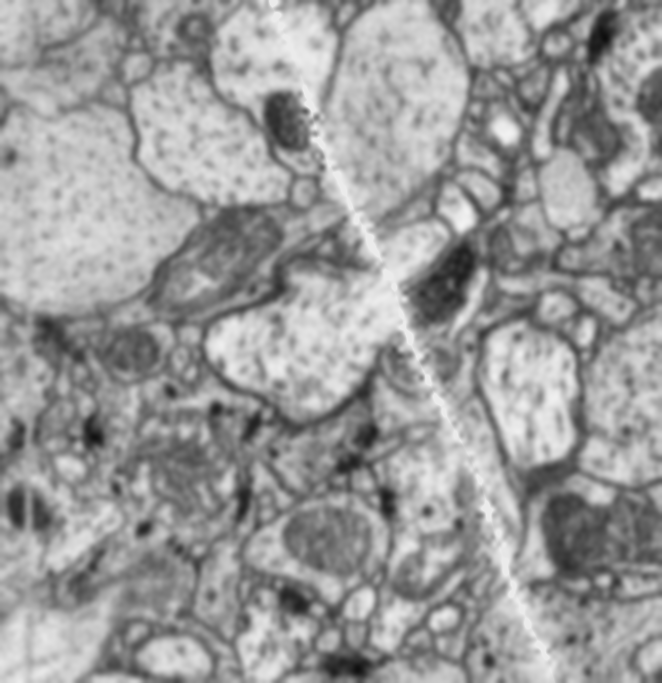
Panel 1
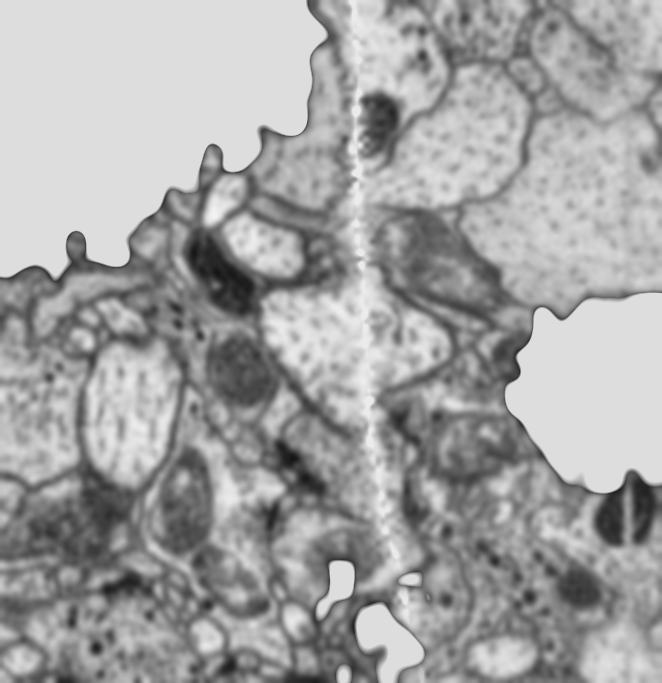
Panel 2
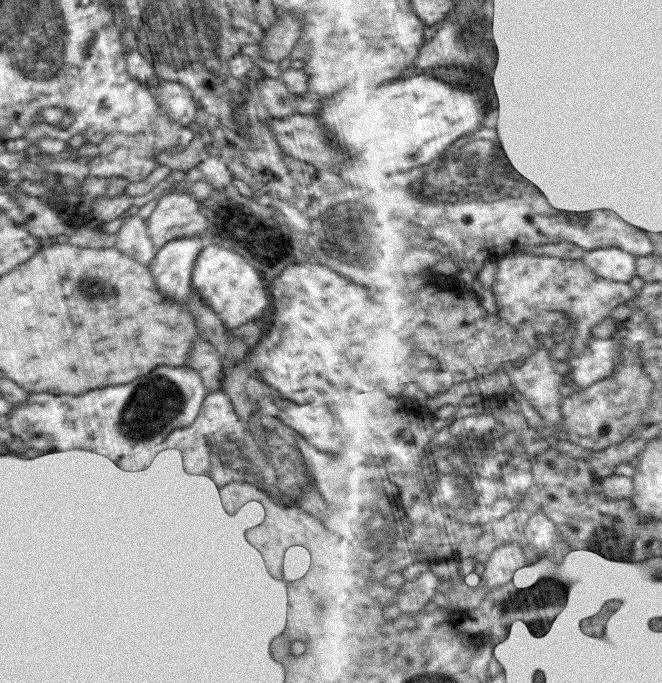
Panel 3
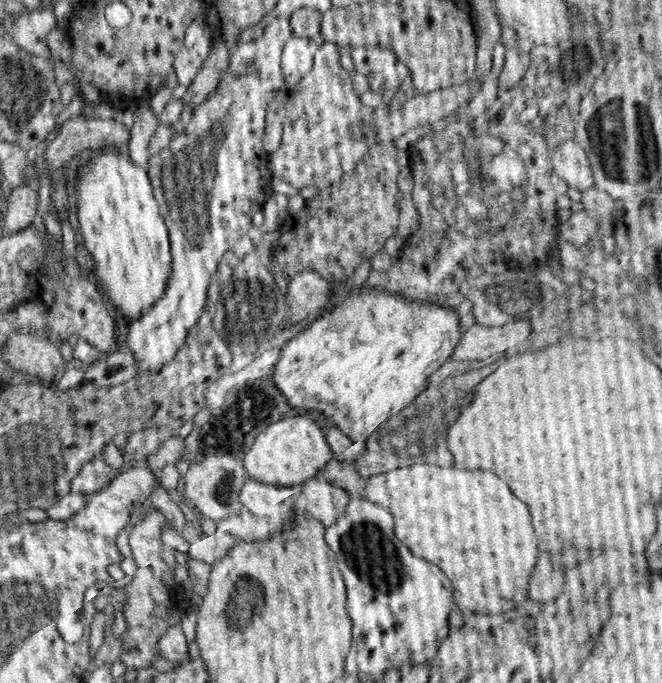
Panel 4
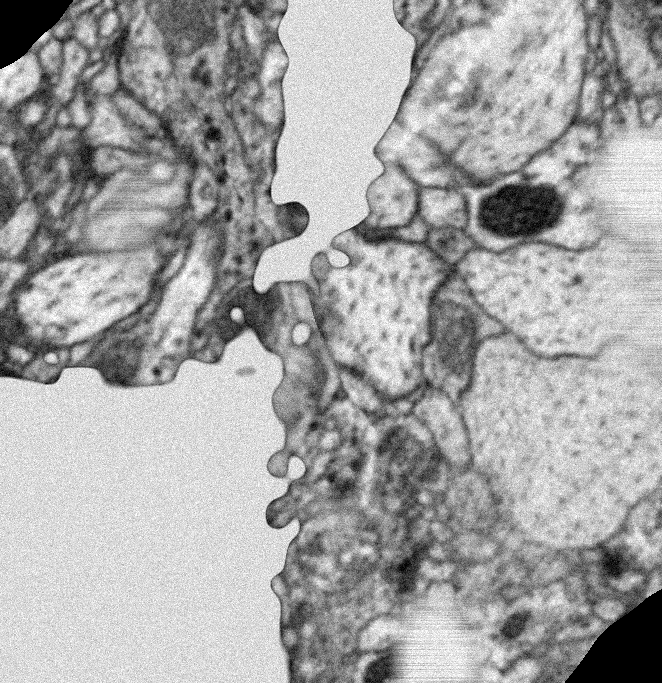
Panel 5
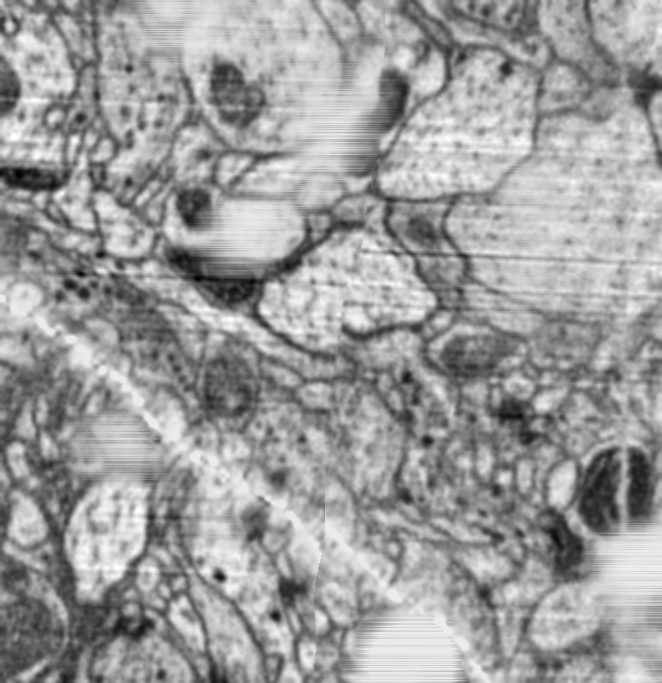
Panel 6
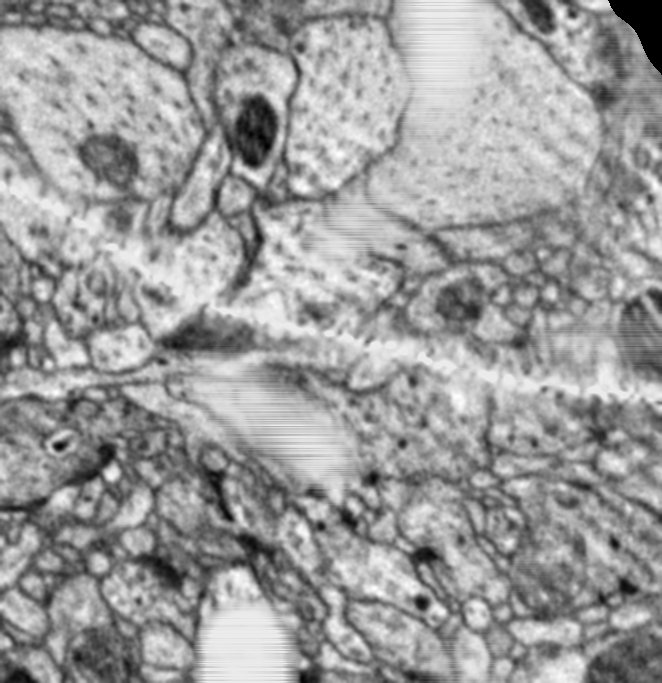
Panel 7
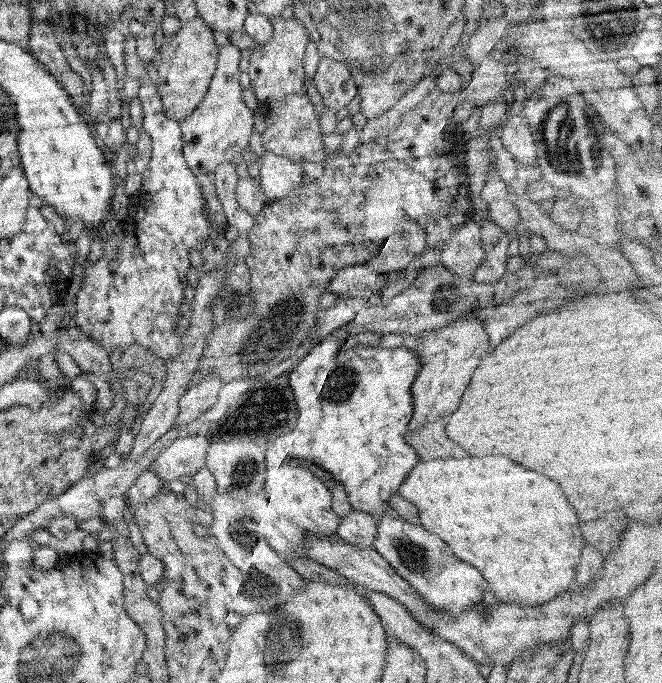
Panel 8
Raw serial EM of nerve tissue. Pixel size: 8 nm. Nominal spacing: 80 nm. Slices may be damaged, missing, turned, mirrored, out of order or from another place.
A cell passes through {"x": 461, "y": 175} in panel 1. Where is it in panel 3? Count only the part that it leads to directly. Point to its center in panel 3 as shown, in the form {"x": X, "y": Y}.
{"x": 179, "y": 216}

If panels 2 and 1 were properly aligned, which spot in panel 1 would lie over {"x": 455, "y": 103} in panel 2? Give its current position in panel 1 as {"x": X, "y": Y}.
{"x": 201, "y": 99}

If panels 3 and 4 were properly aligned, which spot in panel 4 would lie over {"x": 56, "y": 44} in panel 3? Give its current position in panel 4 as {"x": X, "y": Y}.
{"x": 23, "y": 588}

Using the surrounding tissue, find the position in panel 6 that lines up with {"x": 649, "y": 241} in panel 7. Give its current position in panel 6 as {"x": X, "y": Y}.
{"x": 657, "y": 408}

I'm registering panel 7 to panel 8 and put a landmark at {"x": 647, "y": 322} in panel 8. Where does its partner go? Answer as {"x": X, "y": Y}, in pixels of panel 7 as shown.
{"x": 589, "y": 148}

